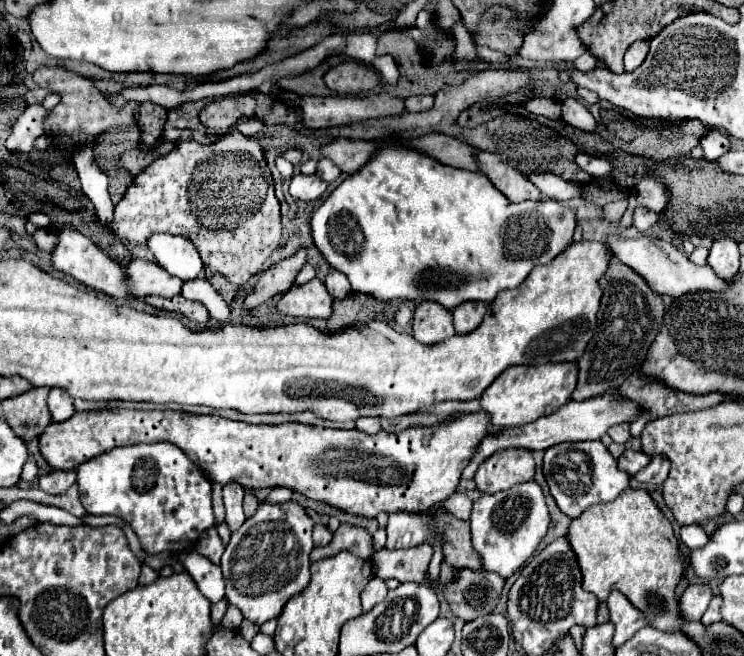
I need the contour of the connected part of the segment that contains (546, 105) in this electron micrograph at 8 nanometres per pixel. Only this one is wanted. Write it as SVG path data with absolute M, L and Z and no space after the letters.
M536 98L536 100L530 100L526 102L526 108L532 112L532 114L540 114L540 116L546 116L546 118L560 118L560 104L554 102L554 100L546 100L546 98Z

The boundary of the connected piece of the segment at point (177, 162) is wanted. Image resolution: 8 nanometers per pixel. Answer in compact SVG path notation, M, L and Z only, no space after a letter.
M234 130L220 136L208 146L196 144L194 140L178 142L172 154L154 160L150 168L146 168L134 180L134 184L130 184L124 198L114 210L114 234L130 246L146 244L150 234L156 232L184 236L196 246L204 266L218 270L236 286L246 284L254 274L262 270L268 256L278 248L282 234L280 202L274 196L274 180L264 156L266 140L270 138L244 136Z

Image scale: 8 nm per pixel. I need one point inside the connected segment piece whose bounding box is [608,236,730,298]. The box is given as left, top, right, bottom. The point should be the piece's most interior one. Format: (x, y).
(668, 272)

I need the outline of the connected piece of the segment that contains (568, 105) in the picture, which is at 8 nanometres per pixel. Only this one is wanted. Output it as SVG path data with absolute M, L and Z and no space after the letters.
M574 98L562 102L562 120L568 122L570 126L578 128L578 130L584 130L584 132L596 132L598 130L596 118L588 112L588 108L582 102L578 102Z

